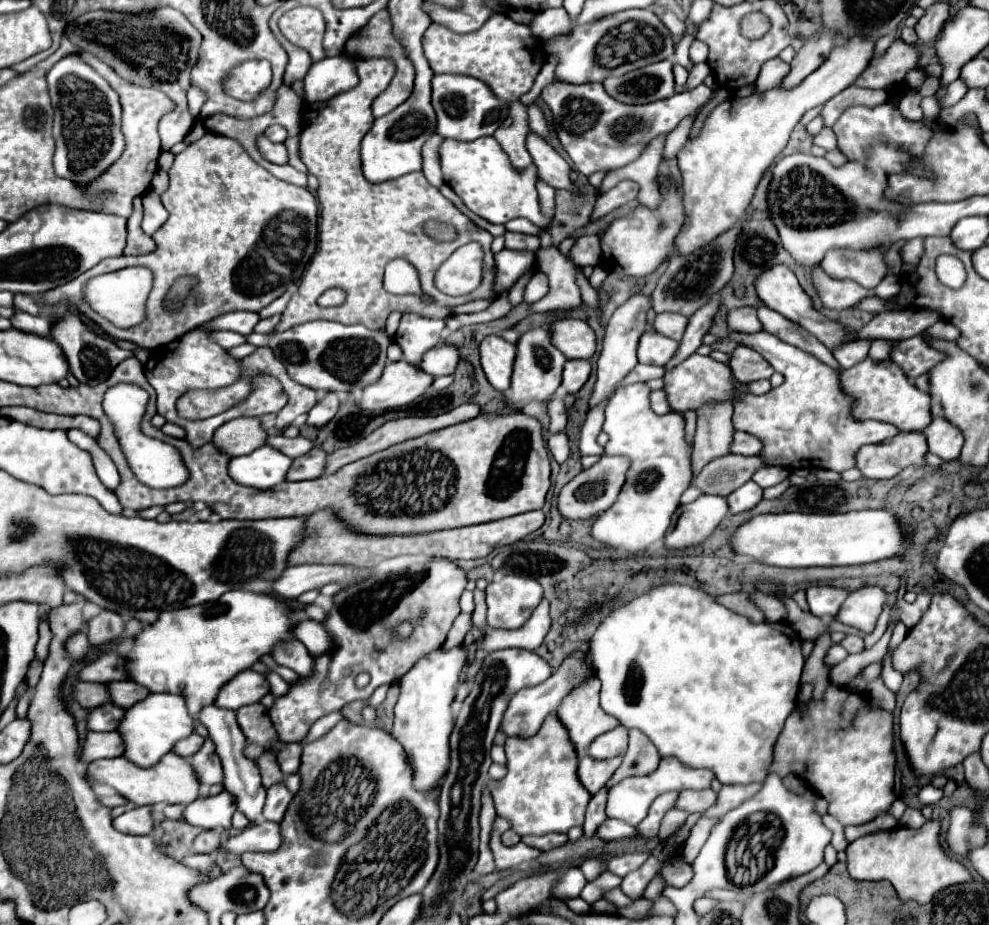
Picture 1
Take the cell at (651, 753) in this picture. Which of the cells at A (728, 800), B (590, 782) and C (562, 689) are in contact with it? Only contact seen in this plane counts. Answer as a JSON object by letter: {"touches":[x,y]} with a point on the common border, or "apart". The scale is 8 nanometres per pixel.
{"A":"apart","B":{"touches":[614,771]},"C":"apart"}

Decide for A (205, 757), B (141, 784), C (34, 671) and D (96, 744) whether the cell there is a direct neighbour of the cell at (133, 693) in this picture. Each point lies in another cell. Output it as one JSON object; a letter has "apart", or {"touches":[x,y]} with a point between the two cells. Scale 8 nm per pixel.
{"A":"apart","B":"apart","C":"apart","D":"apart"}

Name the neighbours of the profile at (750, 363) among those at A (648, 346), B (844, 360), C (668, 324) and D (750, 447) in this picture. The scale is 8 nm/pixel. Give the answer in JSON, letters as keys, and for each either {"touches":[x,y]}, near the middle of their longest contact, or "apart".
{"A":"apart","B":"apart","C":"apart","D":"apart"}

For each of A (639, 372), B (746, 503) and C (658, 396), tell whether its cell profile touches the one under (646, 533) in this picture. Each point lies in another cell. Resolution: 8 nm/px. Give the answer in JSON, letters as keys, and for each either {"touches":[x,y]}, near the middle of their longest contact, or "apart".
{"A":{"touches":[630,383]},"B":"apart","C":{"touches":[652,408]}}

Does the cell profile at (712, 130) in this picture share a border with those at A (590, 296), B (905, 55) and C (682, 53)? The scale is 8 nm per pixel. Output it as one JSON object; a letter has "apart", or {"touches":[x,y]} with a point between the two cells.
{"A":"apart","B":{"touches":[862,71]},"C":"apart"}

